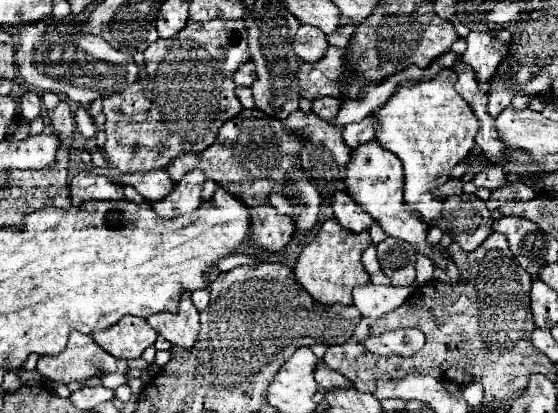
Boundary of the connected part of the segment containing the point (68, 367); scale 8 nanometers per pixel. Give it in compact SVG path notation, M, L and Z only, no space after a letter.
M72 332L66 350L60 356L40 356L36 370L50 380L70 384L108 372L126 372L128 364L104 352L90 334Z

